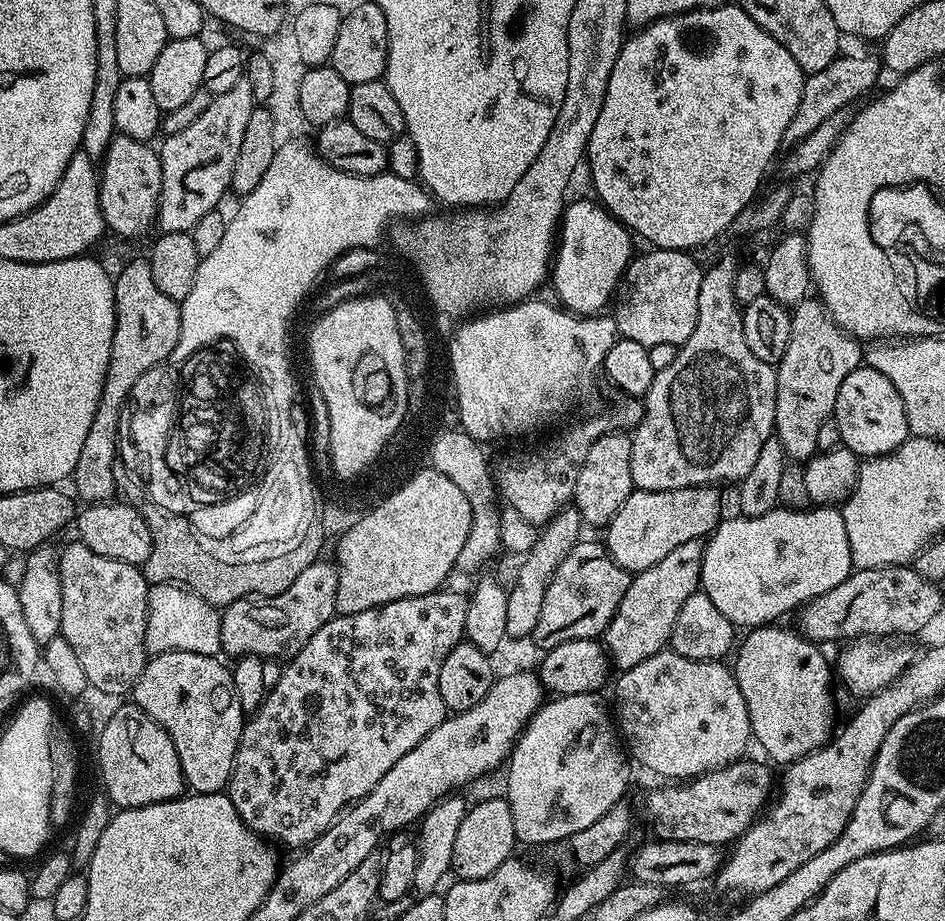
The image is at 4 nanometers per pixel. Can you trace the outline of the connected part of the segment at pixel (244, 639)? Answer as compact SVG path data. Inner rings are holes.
M318 558L286 590L277 596L261 596L259 598L245 598L235 600L220 612L220 647L232 658L291 658L302 650L314 633L332 617L337 615L336 595L338 594L338 568L331 559Z

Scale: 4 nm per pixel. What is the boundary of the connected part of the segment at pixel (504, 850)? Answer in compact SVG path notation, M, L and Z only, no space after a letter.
M480 800L467 809L462 824L458 826L455 835L451 871L462 880L477 880L486 878L502 866L502 862L513 859L512 852L518 848L514 832L514 819L508 801Z

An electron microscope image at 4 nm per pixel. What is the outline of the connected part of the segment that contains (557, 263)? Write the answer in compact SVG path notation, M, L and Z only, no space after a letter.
M595 199L576 200L567 205L558 229L558 243L554 248L554 263L550 269L550 284L556 289L559 303L567 311L579 314L583 317L599 313L609 307L614 293L624 276L624 271L634 259L632 252L632 240L634 236L629 229L625 228L619 220L604 209L603 204Z

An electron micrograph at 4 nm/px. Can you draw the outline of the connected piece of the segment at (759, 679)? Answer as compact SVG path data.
M765 626L745 631L734 648L734 673L738 689L746 702L746 710L749 711L751 735L755 743L760 743L760 748L769 756L769 761L777 760L780 766L787 766L795 760L801 760L806 754L823 748L832 739L837 727L836 700L832 697L834 676L833 673L832 676L828 673L828 660L816 649L819 647L799 631L791 632L788 628L780 627Z

